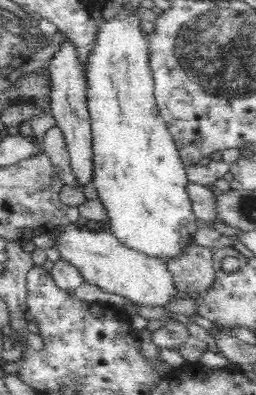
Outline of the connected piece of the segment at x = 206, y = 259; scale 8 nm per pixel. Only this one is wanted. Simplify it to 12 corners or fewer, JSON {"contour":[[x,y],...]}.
{"contour":[[194,243],[167,267],[176,286],[196,295],[217,275],[213,247]]}

